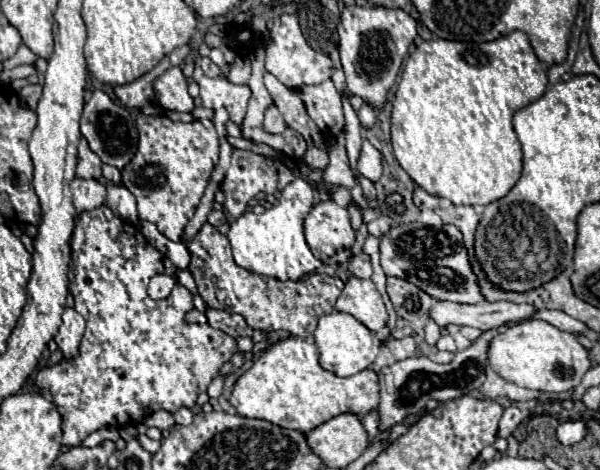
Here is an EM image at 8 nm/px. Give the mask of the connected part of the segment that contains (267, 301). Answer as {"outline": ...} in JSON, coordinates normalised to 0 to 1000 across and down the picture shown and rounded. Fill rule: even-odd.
{"outline":[[[347,472],[313,515],[313,536],[320,545],[313,574],[320,579],[340,643],[360,660],[400,668],[420,702],[440,702],[447,711],[477,702],[487,715],[517,719],[527,702],[533,668],[550,668],[557,660],[557,647],[573,613],[573,600],[567,591],[530,583],[530,579],[507,591],[507,600],[497,596],[497,600],[487,600],[487,609],[480,609],[460,591],[447,591],[447,587],[397,570],[380,528],[377,502],[367,498]]]}

